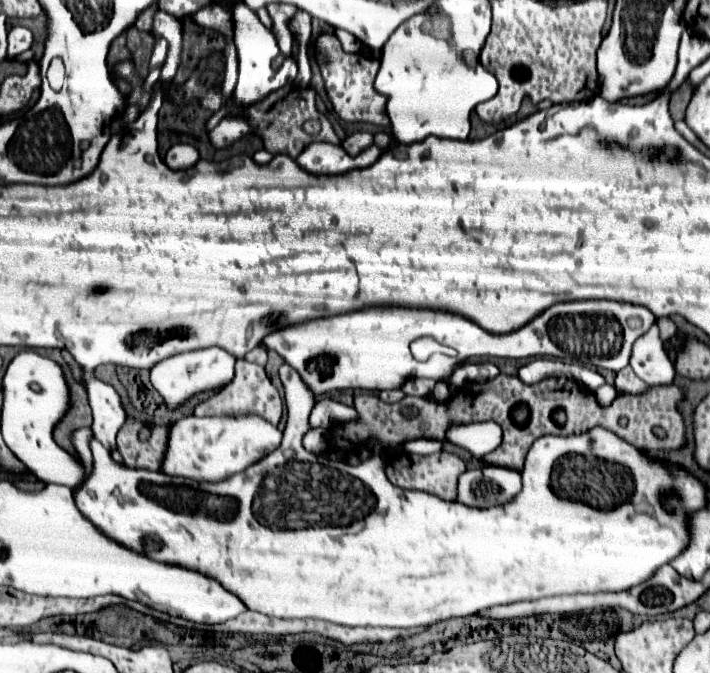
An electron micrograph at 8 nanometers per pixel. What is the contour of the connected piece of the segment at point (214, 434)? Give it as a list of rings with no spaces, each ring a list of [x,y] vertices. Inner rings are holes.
[[[188,415],[170,427],[168,457],[164,457],[164,473],[192,477],[198,481],[222,481],[238,471],[244,471],[252,461],[272,453],[282,441],[282,431],[270,425],[262,415],[220,415],[196,417]]]

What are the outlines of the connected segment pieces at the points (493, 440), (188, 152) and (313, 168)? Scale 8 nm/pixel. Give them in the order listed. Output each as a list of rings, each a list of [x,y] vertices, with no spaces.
[[[484,421],[480,425],[452,425],[448,439],[454,445],[468,449],[472,455],[482,457],[502,443],[502,429],[494,421]]]
[[[180,143],[180,145],[172,145],[172,147],[168,149],[164,161],[166,161],[166,165],[168,165],[170,169],[178,171],[178,169],[192,167],[198,159],[200,159],[200,155],[198,155],[198,151],[196,151],[192,145]]]
[[[312,143],[298,155],[296,163],[312,175],[316,175],[316,173],[340,175],[340,173],[348,173],[352,169],[366,169],[366,167],[374,165],[374,161],[378,157],[380,157],[378,147],[368,147],[360,155],[350,157],[340,145]]]

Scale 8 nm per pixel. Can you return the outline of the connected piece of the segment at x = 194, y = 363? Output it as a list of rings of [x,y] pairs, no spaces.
[[[208,347],[208,349],[198,349],[198,351],[188,351],[188,353],[178,353],[168,359],[158,361],[150,369],[150,381],[154,389],[164,397],[168,407],[178,407],[186,399],[190,399],[194,393],[210,391],[224,387],[232,381],[235,374],[236,358],[230,355],[228,351],[220,347]]]

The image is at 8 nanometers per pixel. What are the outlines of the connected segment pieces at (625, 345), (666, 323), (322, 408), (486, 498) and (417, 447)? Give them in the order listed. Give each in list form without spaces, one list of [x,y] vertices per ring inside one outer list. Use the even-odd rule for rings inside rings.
[[[566,301],[556,303],[536,315],[528,325],[504,333],[494,335],[484,331],[474,321],[442,309],[412,309],[412,307],[364,307],[358,311],[348,311],[344,315],[332,315],[332,317],[320,317],[298,325],[288,325],[282,329],[272,331],[264,337],[262,345],[266,349],[276,351],[288,365],[292,365],[308,385],[312,385],[314,393],[322,391],[334,391],[334,389],[370,389],[370,391],[382,391],[382,389],[398,389],[406,379],[410,377],[430,377],[434,381],[446,379],[454,367],[468,359],[468,357],[506,357],[506,359],[526,359],[526,357],[558,357],[568,359],[572,363],[580,363],[586,367],[598,367],[598,369],[610,369],[620,371],[628,365],[630,347],[636,337],[646,333],[656,317],[640,305],[632,303],[620,303],[620,301]],[[430,335],[442,345],[448,345],[458,351],[456,357],[444,357],[444,359],[428,359],[428,361],[414,361],[410,355],[408,345],[418,339]]]
[[[663,317],[657,319],[657,325],[660,329],[660,336],[662,341],[666,342],[673,336],[675,336],[677,332],[676,324],[668,317]]]
[[[318,399],[316,409],[310,415],[310,421],[312,421],[312,427],[326,427],[328,429],[334,423],[350,421],[354,417],[356,417],[354,407],[342,405],[332,399]]]
[[[486,465],[484,469],[466,471],[460,477],[458,501],[472,507],[504,505],[520,491],[520,473],[504,467]]]
[[[418,439],[418,441],[408,441],[404,445],[404,449],[408,453],[414,453],[414,455],[430,455],[430,453],[436,453],[442,449],[442,443],[438,441],[432,441],[432,439]]]

